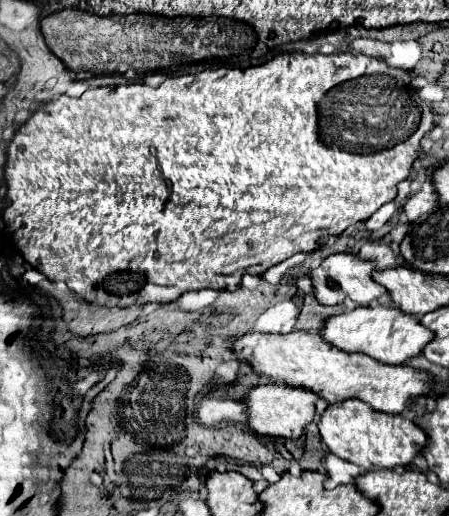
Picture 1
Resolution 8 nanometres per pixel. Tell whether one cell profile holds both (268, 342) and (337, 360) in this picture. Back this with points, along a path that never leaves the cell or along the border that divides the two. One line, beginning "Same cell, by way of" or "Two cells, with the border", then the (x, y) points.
Same cell, by way of (302, 353)

